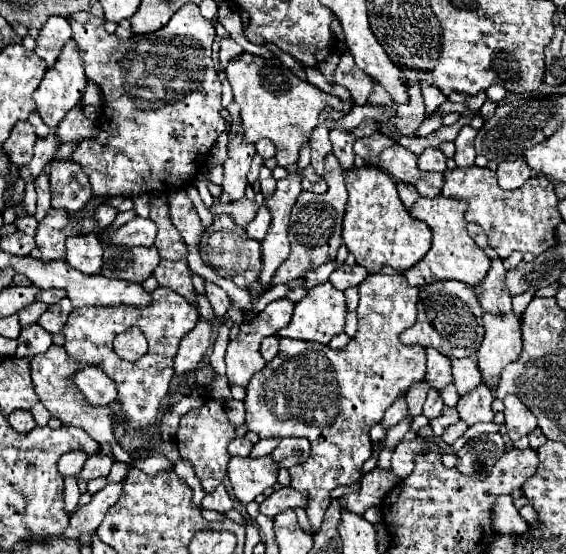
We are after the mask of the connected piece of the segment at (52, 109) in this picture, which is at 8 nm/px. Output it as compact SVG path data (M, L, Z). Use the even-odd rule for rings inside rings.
M69 39L65 43L65 47L61 49L61 55L57 57L55 65L47 69L41 85L33 93L33 101L37 103L37 111L39 111L41 119L47 123L47 127L55 129L61 123L61 119L67 115L67 111L71 107L75 107L79 103L79 99L83 97L85 85L87 85L87 77L83 73L83 61L79 55L79 45L75 45L75 41Z

